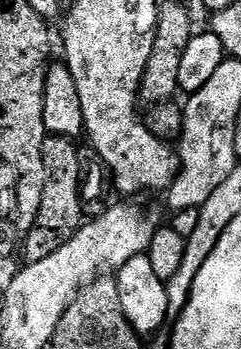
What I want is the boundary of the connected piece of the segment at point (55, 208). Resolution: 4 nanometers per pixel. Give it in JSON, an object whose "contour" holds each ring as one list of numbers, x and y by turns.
{"contour":[[47,135,44,141,44,169,46,175,44,181,44,201,40,201,40,213,32,225,32,229,25,232,24,247,26,243,27,264,43,261,44,257,49,257,56,253,78,230,81,229,84,222,84,204,82,201,82,168,84,159,78,156,79,144,72,139,65,139,59,135]]}

